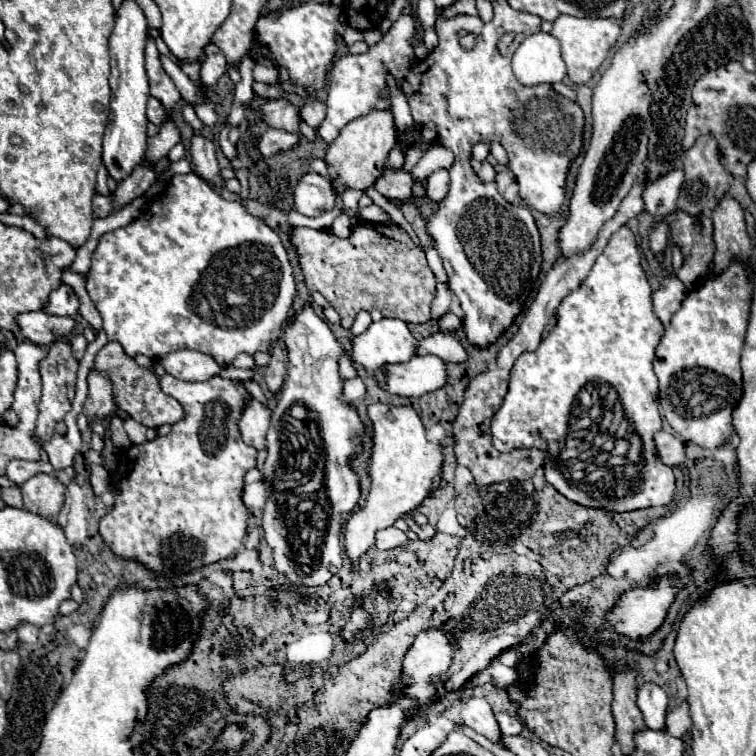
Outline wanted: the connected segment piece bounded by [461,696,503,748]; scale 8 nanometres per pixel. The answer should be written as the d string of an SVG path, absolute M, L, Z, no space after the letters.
M473 696L473 698L469 698L469 700L461 700L461 702L463 702L463 710L461 710L463 724L469 726L471 730L475 730L477 734L489 738L493 744L499 744L499 746L503 748L503 744L501 744L501 736L503 736L503 732L501 732L501 728L499 728L499 724L497 724L495 714L493 714L491 706L487 704L487 700L485 700L485 698L475 698L475 696Z

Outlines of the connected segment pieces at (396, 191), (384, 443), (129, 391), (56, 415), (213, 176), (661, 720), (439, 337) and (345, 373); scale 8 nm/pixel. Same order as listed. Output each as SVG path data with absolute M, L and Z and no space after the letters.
M383 168L379 180L375 180L373 188L387 196L387 198L405 198L411 194L411 184L413 184L413 176L399 168L399 170L393 170L393 168Z
M371 404L369 418L375 428L375 446L367 464L367 474L371 476L371 490L367 504L357 508L343 528L343 540L347 556L357 564L359 556L375 544L375 532L393 526L405 514L411 514L423 504L431 492L439 488L439 472L443 466L441 446L427 440L427 430L409 406L387 406Z
M107 342L95 358L95 368L103 374L109 376L109 380L113 382L115 388L115 398L121 410L125 410L131 418L135 418L137 422L141 422L147 428L159 428L163 424L175 424L179 420L183 420L185 412L183 406L167 396L161 388L159 388L159 376L151 370L151 368L143 368L139 366L131 356L127 356L121 348L119 342Z
M57 340L49 346L47 358L41 362L41 376L43 376L43 398L39 404L39 420L35 426L37 438L43 442L51 440L55 434L55 424L65 418L65 414L71 410L71 402L75 398L75 380L77 380L77 368L79 362L73 358L71 346L65 340Z
M193 136L191 138L191 162L193 170L209 184L215 188L225 188L225 180L221 178L221 170L215 158L215 146L203 138L203 136Z
M645 682L643 686L637 688L637 706L643 714L647 728L651 728L651 730L665 728L667 704L669 704L667 694L655 682Z
M441 332L421 340L419 354L435 354L445 362L465 362L469 358L455 334L441 334Z
M345 352L345 354L341 356L341 360L339 360L339 372L341 372L341 378L345 378L345 380L359 376L357 370L355 370L353 360L351 360L351 356L349 356L349 352Z

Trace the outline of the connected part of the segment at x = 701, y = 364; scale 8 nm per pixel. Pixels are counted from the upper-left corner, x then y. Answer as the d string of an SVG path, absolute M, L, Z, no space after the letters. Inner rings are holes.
M731 264L731 268L725 268L713 282L705 280L697 286L697 290L687 294L681 308L673 314L669 330L665 330L653 360L661 390L661 414L687 442L709 450L727 444L727 440L735 434L731 414L739 402L739 382L743 388L739 360L745 344L751 294L753 272L747 272L743 264ZM707 400L719 400L723 404L705 414L703 404Z

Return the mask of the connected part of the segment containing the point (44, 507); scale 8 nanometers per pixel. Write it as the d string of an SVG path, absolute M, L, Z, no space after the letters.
M37 474L29 478L21 486L23 502L29 512L35 512L39 516L47 516L51 520L57 518L59 510L65 502L65 488L59 480L55 480L49 474Z

